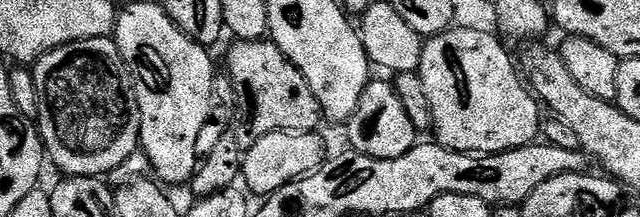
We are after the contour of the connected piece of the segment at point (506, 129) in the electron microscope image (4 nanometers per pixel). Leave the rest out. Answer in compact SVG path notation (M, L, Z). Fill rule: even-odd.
M452 26L446 32L430 37L424 43L421 54L418 73L425 86L425 95L429 97L434 139L442 148L484 156L536 143L541 132L541 104L525 83L516 61L515 64L511 61L506 48L508 45L494 31L459 27Z

